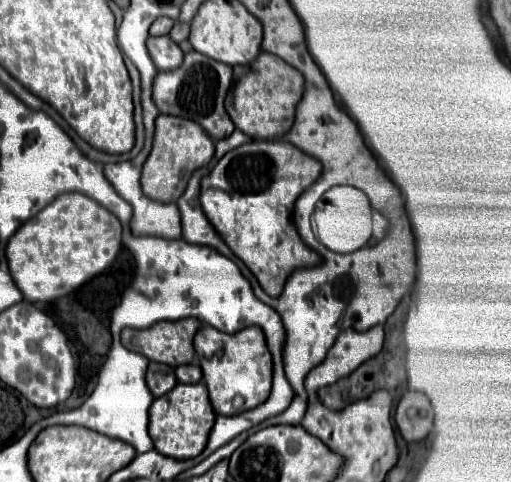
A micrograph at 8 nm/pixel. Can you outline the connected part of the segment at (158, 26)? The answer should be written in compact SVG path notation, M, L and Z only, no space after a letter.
M157 18L153 24L151 24L151 30L149 30L149 36L163 36L171 30L173 26L173 20L171 18Z

